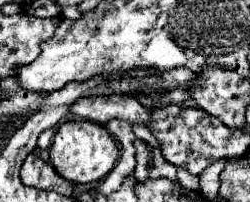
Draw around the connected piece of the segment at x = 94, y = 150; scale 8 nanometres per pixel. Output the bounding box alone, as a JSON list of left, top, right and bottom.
[49,119,119,183]

